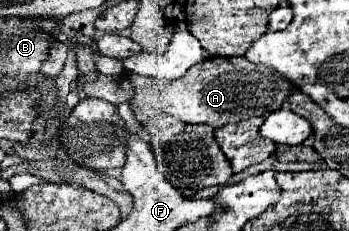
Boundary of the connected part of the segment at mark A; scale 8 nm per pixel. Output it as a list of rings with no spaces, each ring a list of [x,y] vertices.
[[[209,57],[207,61],[193,65],[185,77],[175,81],[141,77],[135,73],[127,73],[127,77],[135,87],[131,109],[141,125],[161,111],[183,123],[205,123],[219,129],[227,123],[237,123],[255,115],[267,117],[281,109],[287,103],[289,93],[297,89],[287,77],[273,73],[273,69],[265,69],[265,65],[253,65],[251,61],[245,61],[245,57]]]

